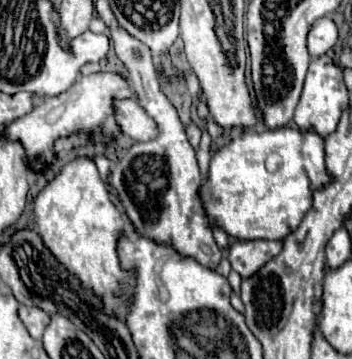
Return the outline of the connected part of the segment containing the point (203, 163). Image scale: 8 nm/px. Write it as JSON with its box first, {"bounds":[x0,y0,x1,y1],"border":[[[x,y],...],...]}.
{"bounds":[198,131,212,179],"border":[[[204,131],[202,133],[202,141],[200,141],[200,151],[198,151],[198,167],[200,167],[200,173],[202,173],[202,177],[204,179],[208,179],[208,167],[210,167],[210,157],[212,157],[212,153],[210,153],[210,137],[208,137],[208,133]]]}

